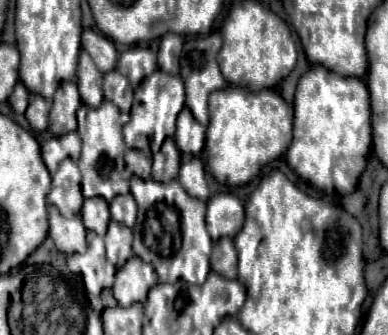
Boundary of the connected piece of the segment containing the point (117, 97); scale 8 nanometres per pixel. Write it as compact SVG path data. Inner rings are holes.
M111 71L103 79L103 95L105 99L113 101L117 107L129 111L132 107L133 92L127 77L123 77L119 71ZM130 90L130 92L128 92Z

